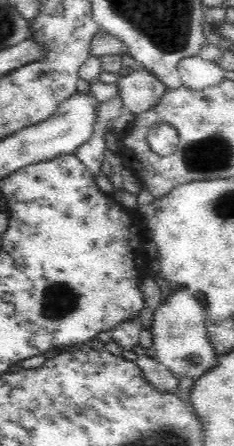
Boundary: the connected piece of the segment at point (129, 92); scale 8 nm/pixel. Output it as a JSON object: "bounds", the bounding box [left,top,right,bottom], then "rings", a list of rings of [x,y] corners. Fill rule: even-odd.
{"bounds":[91,66,167,116],"rings":[[[137,66],[135,71],[125,76],[103,70],[91,83],[96,81],[104,82],[110,87],[116,84],[122,106],[135,116],[151,110],[151,107],[155,106],[167,92],[166,86],[159,78]]]}

